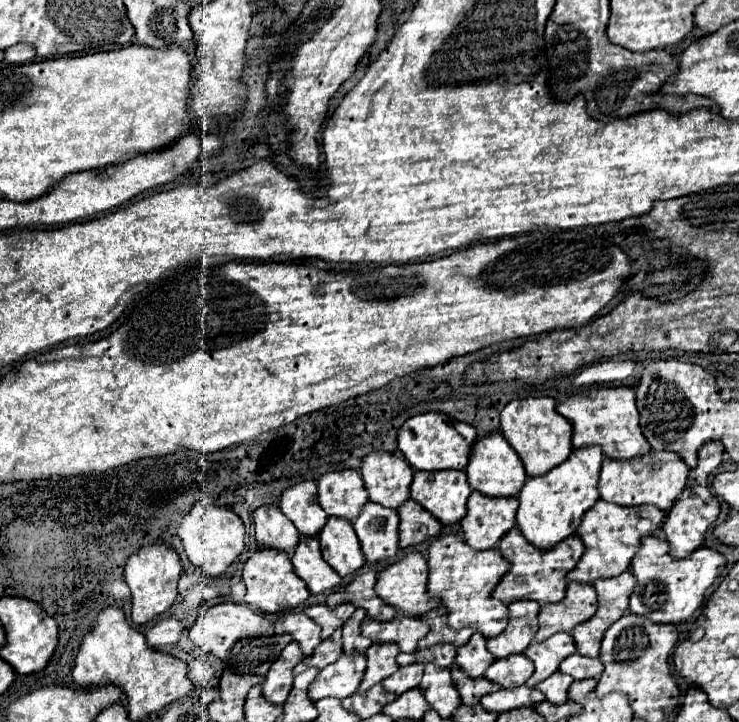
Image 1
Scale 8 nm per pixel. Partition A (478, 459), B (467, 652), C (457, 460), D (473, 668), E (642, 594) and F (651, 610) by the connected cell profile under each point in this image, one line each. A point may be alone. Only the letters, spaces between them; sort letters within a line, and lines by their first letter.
A
B D
C
E F

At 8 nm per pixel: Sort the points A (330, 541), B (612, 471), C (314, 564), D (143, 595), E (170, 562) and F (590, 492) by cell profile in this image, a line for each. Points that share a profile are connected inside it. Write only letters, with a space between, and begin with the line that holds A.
A
B
C
D E
F

